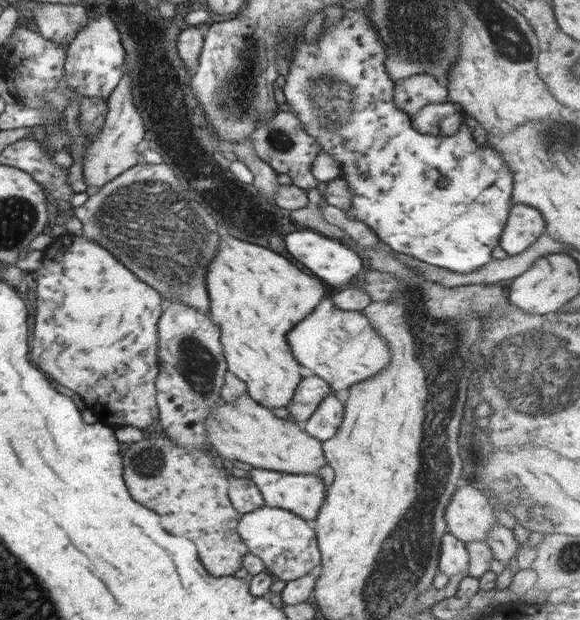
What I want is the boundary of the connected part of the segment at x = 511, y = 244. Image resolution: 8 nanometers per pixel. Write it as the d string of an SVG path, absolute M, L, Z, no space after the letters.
M518 203L510 211L499 244L508 256L520 255L544 233L544 225L538 209Z

